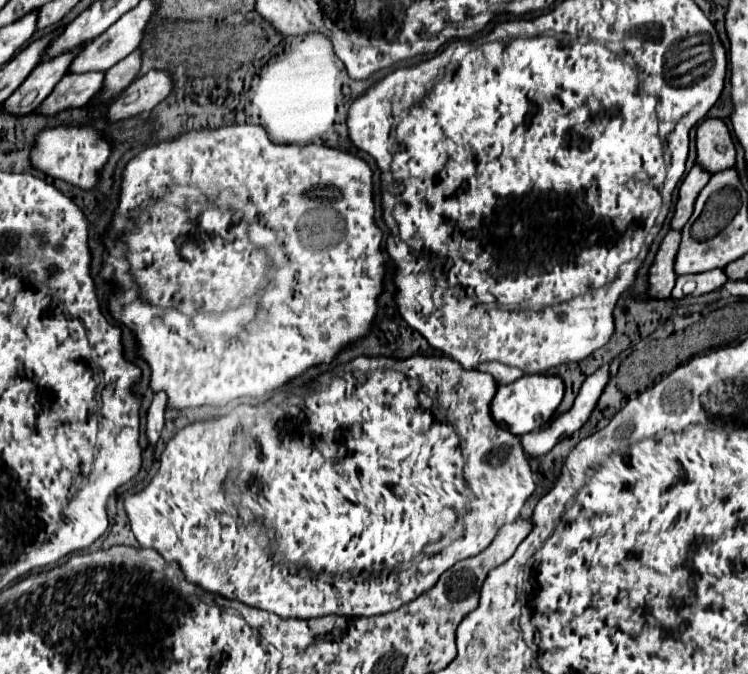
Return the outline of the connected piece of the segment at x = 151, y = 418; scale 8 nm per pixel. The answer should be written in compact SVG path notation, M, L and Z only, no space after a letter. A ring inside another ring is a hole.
M155 393L153 403L151 403L149 411L147 411L147 437L149 437L151 445L157 443L159 433L163 429L165 409L167 409L167 395L165 393Z

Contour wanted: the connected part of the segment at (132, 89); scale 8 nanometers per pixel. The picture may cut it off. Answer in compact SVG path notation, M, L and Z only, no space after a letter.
M151 69L147 75L137 77L111 105L109 121L121 121L133 115L149 113L159 105L175 87L173 73L163 69Z

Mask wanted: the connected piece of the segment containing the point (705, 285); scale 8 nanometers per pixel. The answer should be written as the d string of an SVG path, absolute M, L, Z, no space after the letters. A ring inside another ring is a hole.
M713 269L713 271L707 271L707 273L695 273L695 275L683 275L677 279L677 285L671 293L671 297L677 297L677 299L683 299L685 297L685 291L683 291L683 285L687 281L695 281L697 287L695 291L691 293L693 297L699 297L699 295L705 295L705 293L711 293L711 291L717 291L725 285L727 281L727 275L723 269Z

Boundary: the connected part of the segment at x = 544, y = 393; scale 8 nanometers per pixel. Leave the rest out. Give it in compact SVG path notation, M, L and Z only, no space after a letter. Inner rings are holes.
M523 375L511 385L499 385L497 395L491 403L491 415L501 425L505 425L515 435L525 435L549 423L555 409L565 395L565 383L559 375Z

